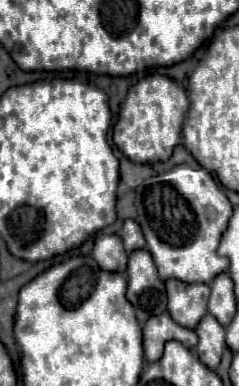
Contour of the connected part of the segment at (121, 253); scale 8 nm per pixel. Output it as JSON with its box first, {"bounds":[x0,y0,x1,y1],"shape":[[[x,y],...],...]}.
{"bounds":[92,235,128,275],"shape":[[[98,235],[94,241],[92,255],[100,267],[106,267],[108,271],[118,271],[122,275],[126,273],[128,253],[118,235]]]}

